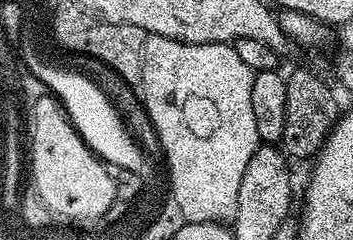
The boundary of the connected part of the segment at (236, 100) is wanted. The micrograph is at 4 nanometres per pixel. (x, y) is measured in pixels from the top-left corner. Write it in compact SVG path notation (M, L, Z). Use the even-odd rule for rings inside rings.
M148 35L141 44L141 63L137 73L137 79L143 83L141 87L141 99L149 118L159 135L159 145L163 147L163 156L167 160L167 172L171 175L171 192L173 202L181 206L186 223L209 223L211 221L227 222L234 217L237 210L237 194L241 190L241 178L245 175L245 168L249 166L249 160L261 147L261 141L257 134L257 125L253 118L253 73L245 62L235 53L231 44L186 44L170 40L164 36Z

